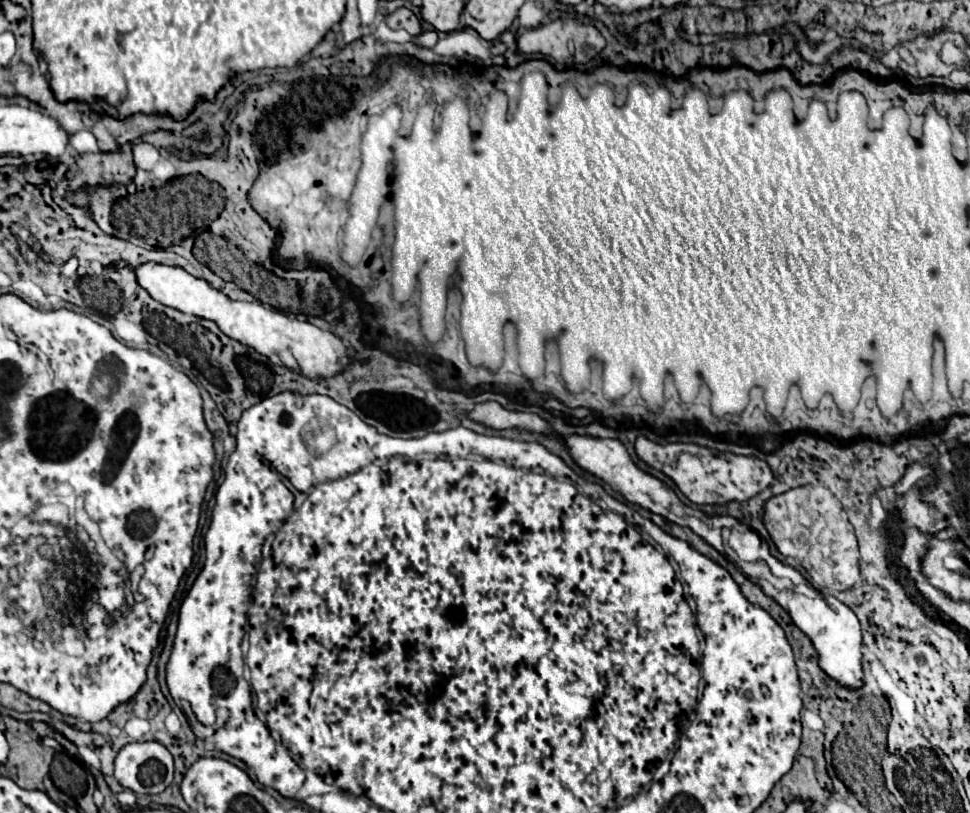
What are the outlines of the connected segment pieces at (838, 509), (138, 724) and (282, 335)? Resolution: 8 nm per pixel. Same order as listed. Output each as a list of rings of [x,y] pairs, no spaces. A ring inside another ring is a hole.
[[[799,486],[765,504],[765,526],[783,556],[799,558],[821,590],[849,590],[859,580],[859,544],[841,502],[829,488]]]
[[[135,719],[135,723],[127,724],[127,727],[124,728],[125,734],[132,742],[141,741],[143,736],[149,731],[150,724],[144,719]]]
[[[143,262],[143,264],[135,266],[133,272],[135,272],[135,278],[141,284],[141,288],[145,288],[149,292],[149,296],[155,298],[157,302],[161,302],[169,308],[175,308],[179,312],[215,322],[223,334],[257,350],[259,354],[267,356],[275,364],[283,364],[279,356],[283,352],[289,352],[297,362],[297,372],[303,376],[309,376],[309,378],[331,378],[345,366],[347,348],[343,346],[343,342],[337,336],[333,336],[331,332],[325,332],[325,330],[309,324],[307,320],[289,318],[283,312],[265,308],[257,300],[255,302],[231,300],[221,290],[213,288],[209,282],[189,276],[189,272],[185,272],[179,266]]]

